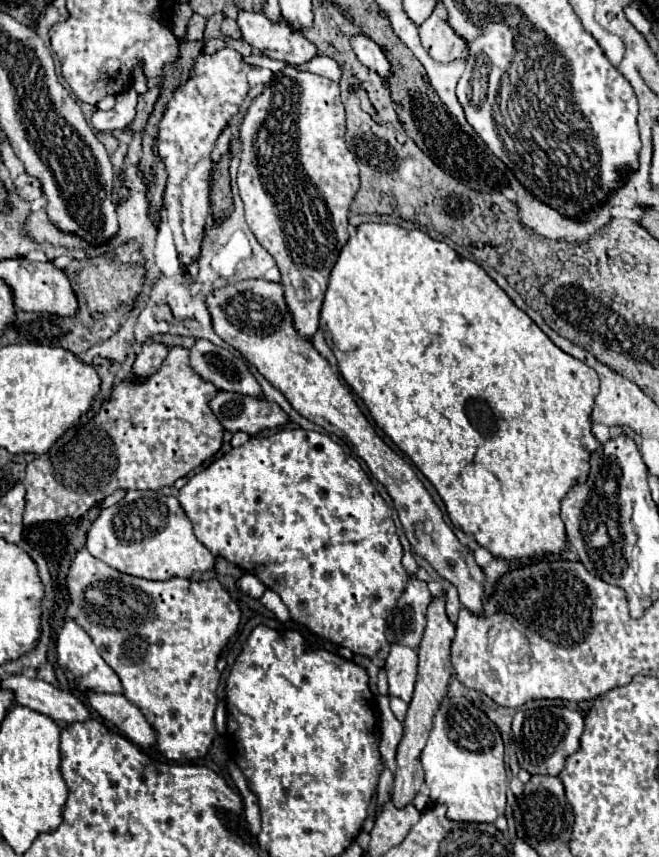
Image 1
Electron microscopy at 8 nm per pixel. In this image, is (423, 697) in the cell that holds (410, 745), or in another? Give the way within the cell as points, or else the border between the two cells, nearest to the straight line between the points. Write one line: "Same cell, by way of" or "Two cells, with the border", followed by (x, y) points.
Same cell, by way of (412, 721)

